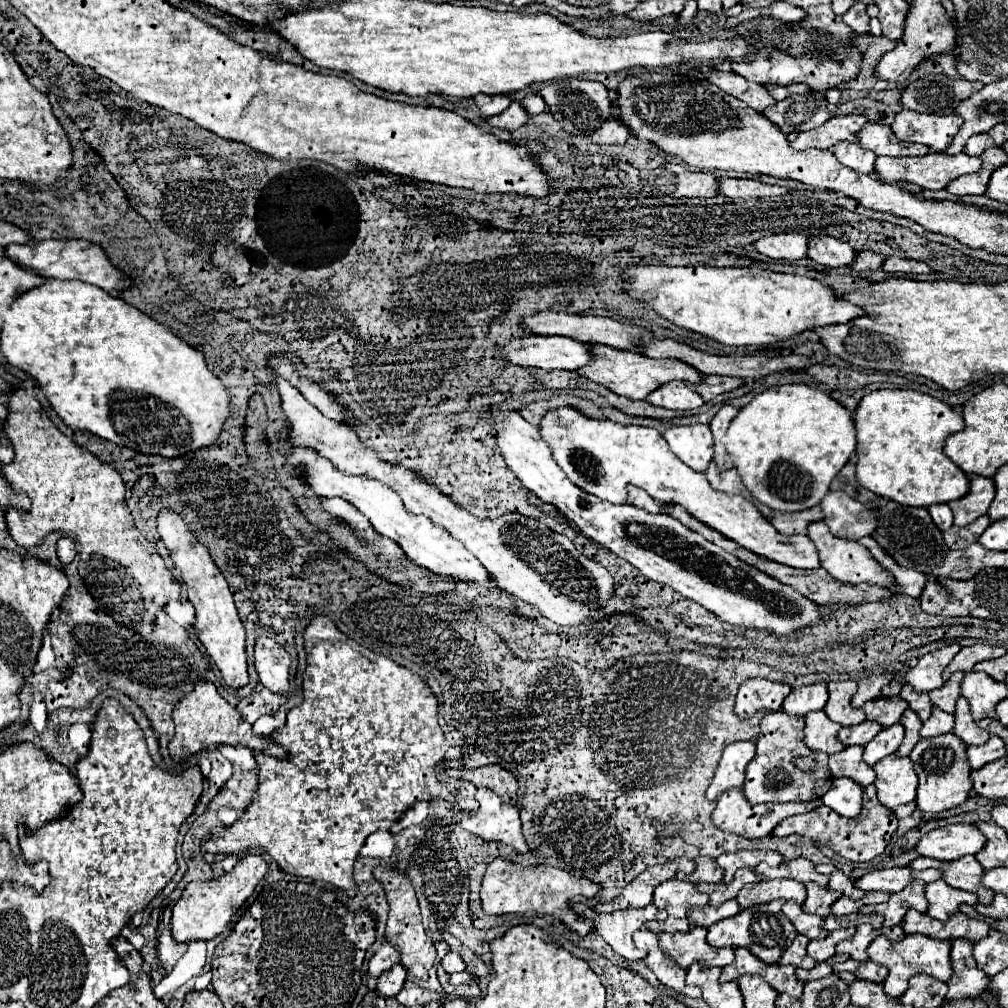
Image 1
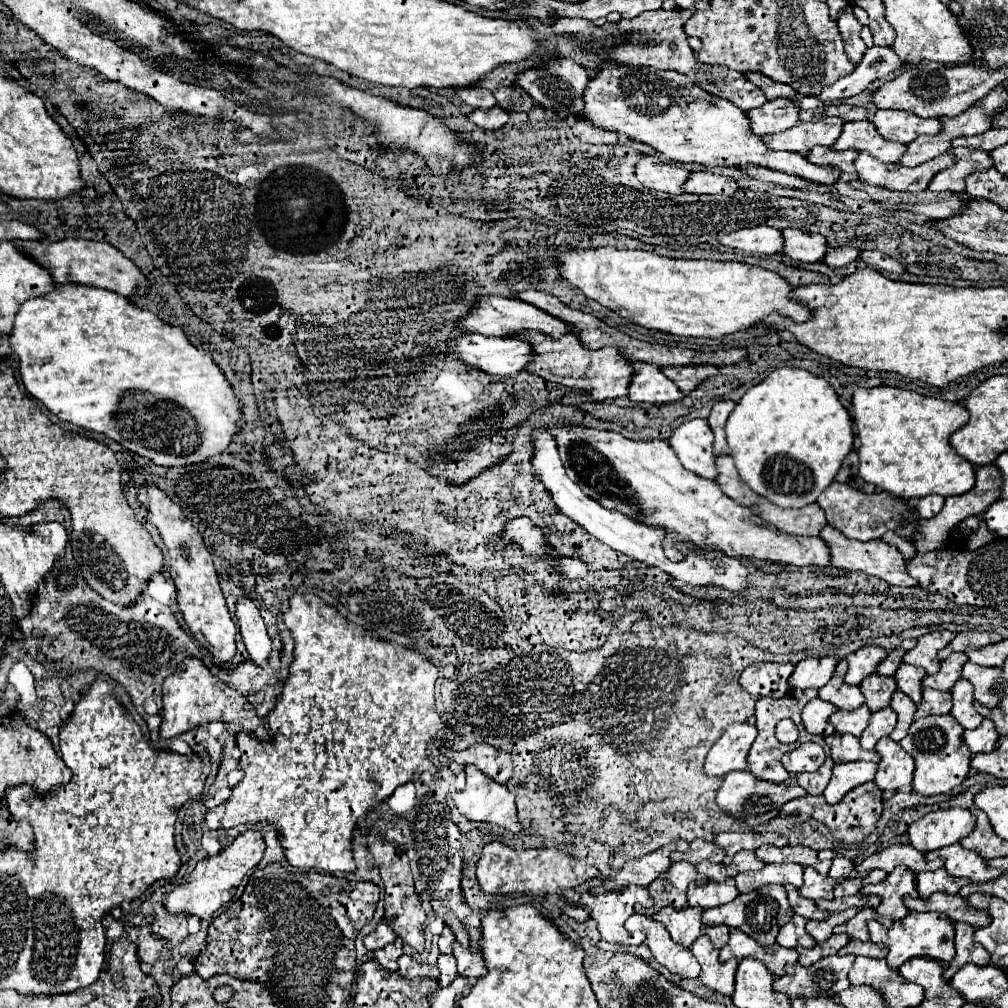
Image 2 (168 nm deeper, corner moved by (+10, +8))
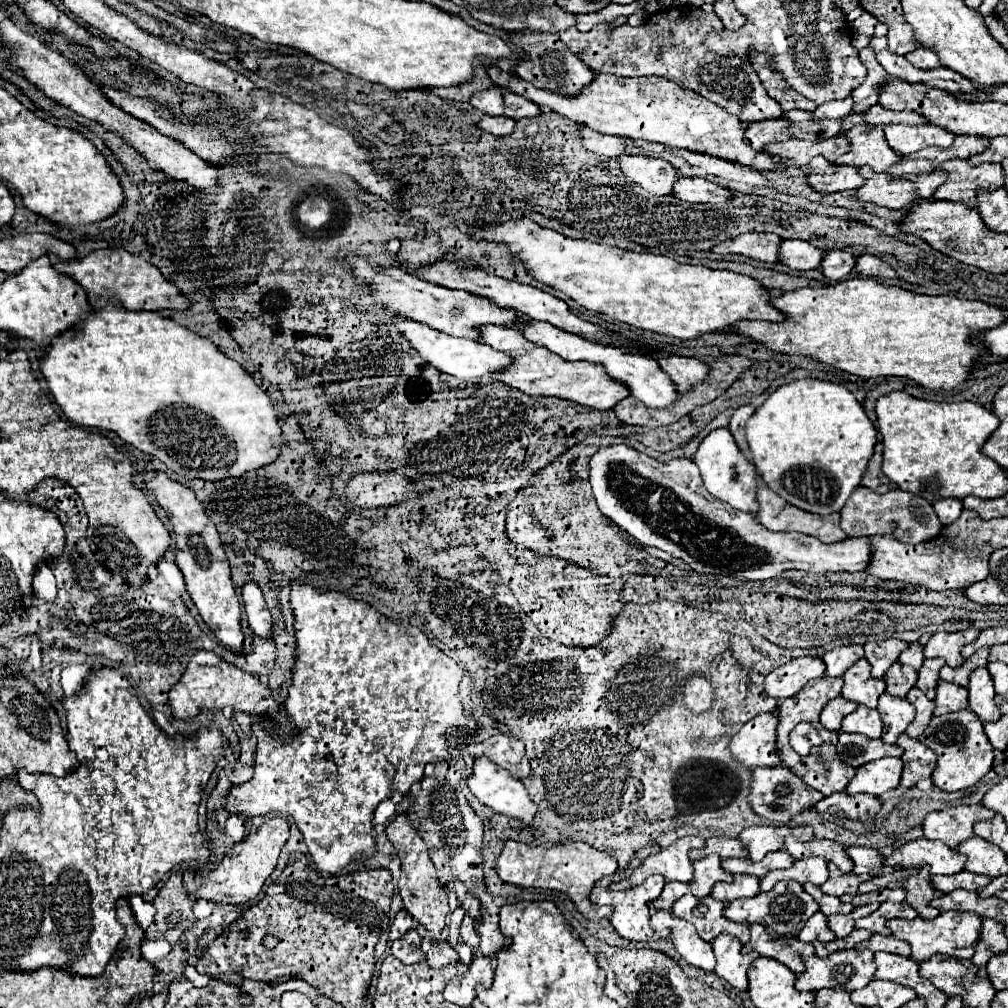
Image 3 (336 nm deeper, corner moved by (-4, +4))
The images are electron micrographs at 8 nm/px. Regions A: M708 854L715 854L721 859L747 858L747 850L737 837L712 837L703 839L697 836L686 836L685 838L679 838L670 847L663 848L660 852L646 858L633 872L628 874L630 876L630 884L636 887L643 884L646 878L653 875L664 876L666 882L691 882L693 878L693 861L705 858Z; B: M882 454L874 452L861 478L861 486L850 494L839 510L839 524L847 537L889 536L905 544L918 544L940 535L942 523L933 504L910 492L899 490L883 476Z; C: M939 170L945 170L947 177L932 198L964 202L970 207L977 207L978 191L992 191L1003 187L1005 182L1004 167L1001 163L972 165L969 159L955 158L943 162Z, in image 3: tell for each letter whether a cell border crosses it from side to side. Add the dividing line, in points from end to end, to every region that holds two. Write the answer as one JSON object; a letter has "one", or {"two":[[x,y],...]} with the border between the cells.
{"A":{"two":[[705,839],[702,847],[693,848],[688,852],[688,857],[692,861]]},"B":{"two":[[861,485],[867,486],[877,493],[883,493],[892,488]]},"C":"one"}

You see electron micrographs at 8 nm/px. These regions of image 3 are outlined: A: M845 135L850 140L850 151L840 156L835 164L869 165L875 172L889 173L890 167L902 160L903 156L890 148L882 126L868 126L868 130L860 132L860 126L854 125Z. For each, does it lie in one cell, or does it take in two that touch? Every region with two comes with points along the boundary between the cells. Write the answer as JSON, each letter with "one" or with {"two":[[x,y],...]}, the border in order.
{"A":"one"}

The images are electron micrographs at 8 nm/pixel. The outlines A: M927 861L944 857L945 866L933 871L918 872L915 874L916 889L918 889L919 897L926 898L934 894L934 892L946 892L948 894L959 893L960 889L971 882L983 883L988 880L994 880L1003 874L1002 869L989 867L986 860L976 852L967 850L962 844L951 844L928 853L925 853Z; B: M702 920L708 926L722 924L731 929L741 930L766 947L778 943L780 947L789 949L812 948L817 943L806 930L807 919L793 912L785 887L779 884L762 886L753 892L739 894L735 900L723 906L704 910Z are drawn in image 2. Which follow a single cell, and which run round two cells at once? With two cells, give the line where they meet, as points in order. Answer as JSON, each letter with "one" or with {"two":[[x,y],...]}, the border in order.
{"A":{"two":[[943,868],[951,875],[968,878],[971,881]]},"B":{"two":[[795,913],[777,932],[776,942]]}}

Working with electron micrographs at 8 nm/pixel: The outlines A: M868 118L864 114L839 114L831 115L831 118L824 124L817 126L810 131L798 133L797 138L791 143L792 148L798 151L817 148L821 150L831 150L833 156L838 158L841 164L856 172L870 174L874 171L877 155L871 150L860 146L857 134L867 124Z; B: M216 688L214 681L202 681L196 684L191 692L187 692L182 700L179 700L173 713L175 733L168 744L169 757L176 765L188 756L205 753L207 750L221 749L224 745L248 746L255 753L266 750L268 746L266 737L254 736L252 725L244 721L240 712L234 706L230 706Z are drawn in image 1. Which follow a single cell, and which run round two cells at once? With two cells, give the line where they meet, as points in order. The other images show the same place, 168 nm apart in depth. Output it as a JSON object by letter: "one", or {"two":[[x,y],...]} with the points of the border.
{"A":{"two":[[858,143],[844,139],[837,142],[832,149]]},"B":"one"}

